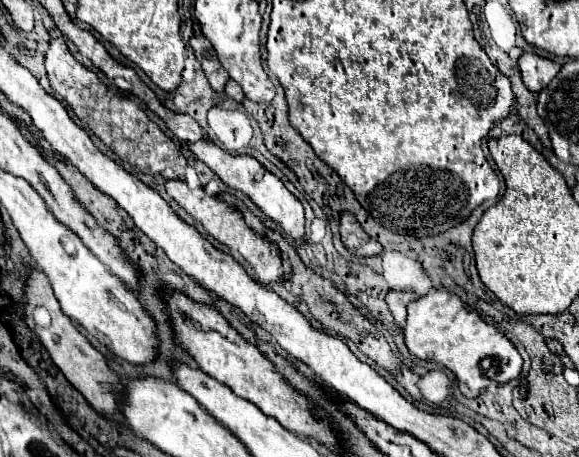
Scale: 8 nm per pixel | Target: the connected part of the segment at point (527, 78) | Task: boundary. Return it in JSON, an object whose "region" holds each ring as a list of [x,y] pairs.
{"region":[[[532,52],[522,54],[522,58],[518,60],[518,66],[522,72],[522,80],[530,92],[540,92],[546,84],[550,84],[556,78],[560,70],[558,62],[540,58]]]}

